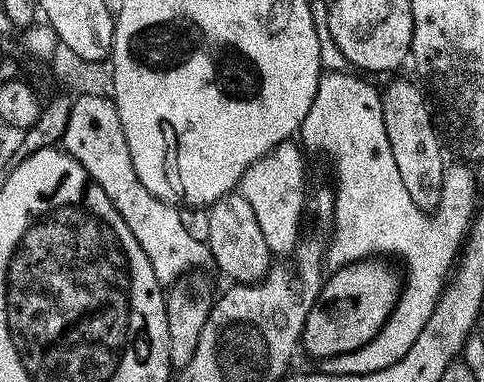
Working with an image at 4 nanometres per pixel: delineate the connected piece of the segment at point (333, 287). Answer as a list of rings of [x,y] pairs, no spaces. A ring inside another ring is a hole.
[[[370,257],[349,263],[346,267],[338,267],[332,272],[333,276],[326,278],[318,294],[318,299],[311,305],[311,311],[303,325],[300,346],[305,347],[309,355],[314,355],[318,361],[329,359],[333,355],[342,355],[348,351],[359,349],[367,345],[377,336],[379,329],[387,321],[387,317],[397,307],[397,299],[401,295],[403,286],[402,276],[392,267],[392,262],[381,257]]]

